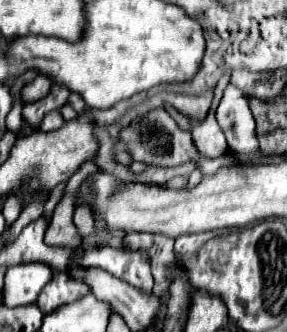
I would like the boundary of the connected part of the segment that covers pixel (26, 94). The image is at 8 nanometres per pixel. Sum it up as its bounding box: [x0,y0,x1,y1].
[21,76,51,104]

